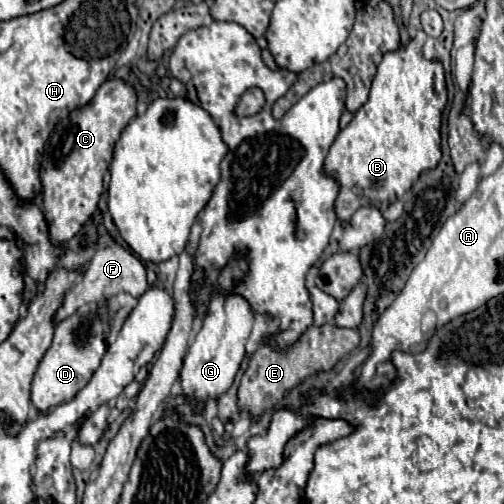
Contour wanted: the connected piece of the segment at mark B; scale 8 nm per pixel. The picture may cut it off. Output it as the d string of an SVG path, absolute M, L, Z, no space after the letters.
M418 30L414 38L406 46L400 46L394 52L386 52L384 60L378 66L378 72L372 80L368 102L354 114L352 122L340 130L336 136L328 158L326 158L326 174L338 178L340 194L336 200L336 216L346 222L358 208L372 206L384 212L390 204L400 200L406 190L414 186L422 172L438 166L440 152L440 128L442 128L442 112L448 104L448 90L444 80L444 66L440 60L428 60L422 54L422 44L426 42L426 32Z

